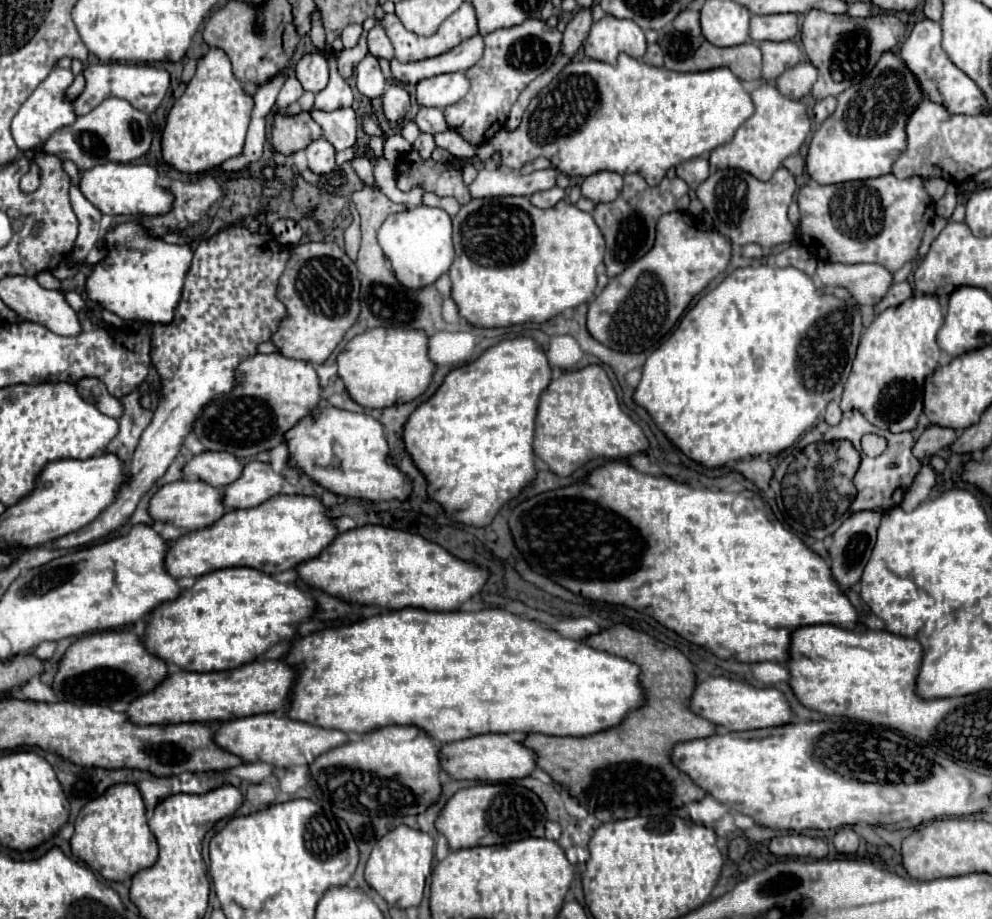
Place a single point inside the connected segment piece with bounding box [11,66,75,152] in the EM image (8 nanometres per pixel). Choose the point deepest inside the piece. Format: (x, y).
(46, 110)

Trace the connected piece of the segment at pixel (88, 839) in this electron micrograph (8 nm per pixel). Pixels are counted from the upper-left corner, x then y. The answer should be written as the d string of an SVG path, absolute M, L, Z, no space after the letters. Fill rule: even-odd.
M115 784L103 796L85 804L75 820L71 852L109 882L131 880L139 870L153 866L159 856L159 846L147 826L145 804L137 786Z

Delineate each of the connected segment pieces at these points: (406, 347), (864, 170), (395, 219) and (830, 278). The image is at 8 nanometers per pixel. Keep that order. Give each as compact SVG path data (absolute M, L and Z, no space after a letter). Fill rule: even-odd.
M367 330L351 338L347 350L337 356L337 374L347 394L365 408L387 408L415 400L427 390L433 370L435 364L427 356L427 336L421 330Z
M885 52L871 74L855 86L837 96L837 110L811 138L807 172L817 184L839 184L889 174L891 164L905 150L905 122L923 100L923 94L903 60L893 52Z
M415 206L399 214L391 214L379 228L379 246L391 262L395 278L419 290L431 286L441 274L447 274L453 262L453 242L451 242L451 218L441 208Z
M817 262L817 280L827 288L847 288L857 304L877 304L891 288L891 272L879 264Z

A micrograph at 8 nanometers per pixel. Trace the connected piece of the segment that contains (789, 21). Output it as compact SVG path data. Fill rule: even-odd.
M773 14L773 16L751 16L749 36L755 42L783 42L793 40L797 34L797 16L795 14Z

